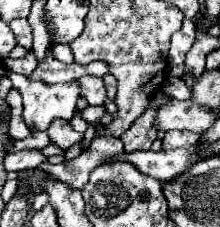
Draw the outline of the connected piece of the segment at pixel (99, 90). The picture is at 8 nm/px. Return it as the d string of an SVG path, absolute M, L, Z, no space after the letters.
M85 75L79 79L79 87L81 87L81 97L89 103L89 105L103 105L105 101L105 85L101 77L91 77Z

